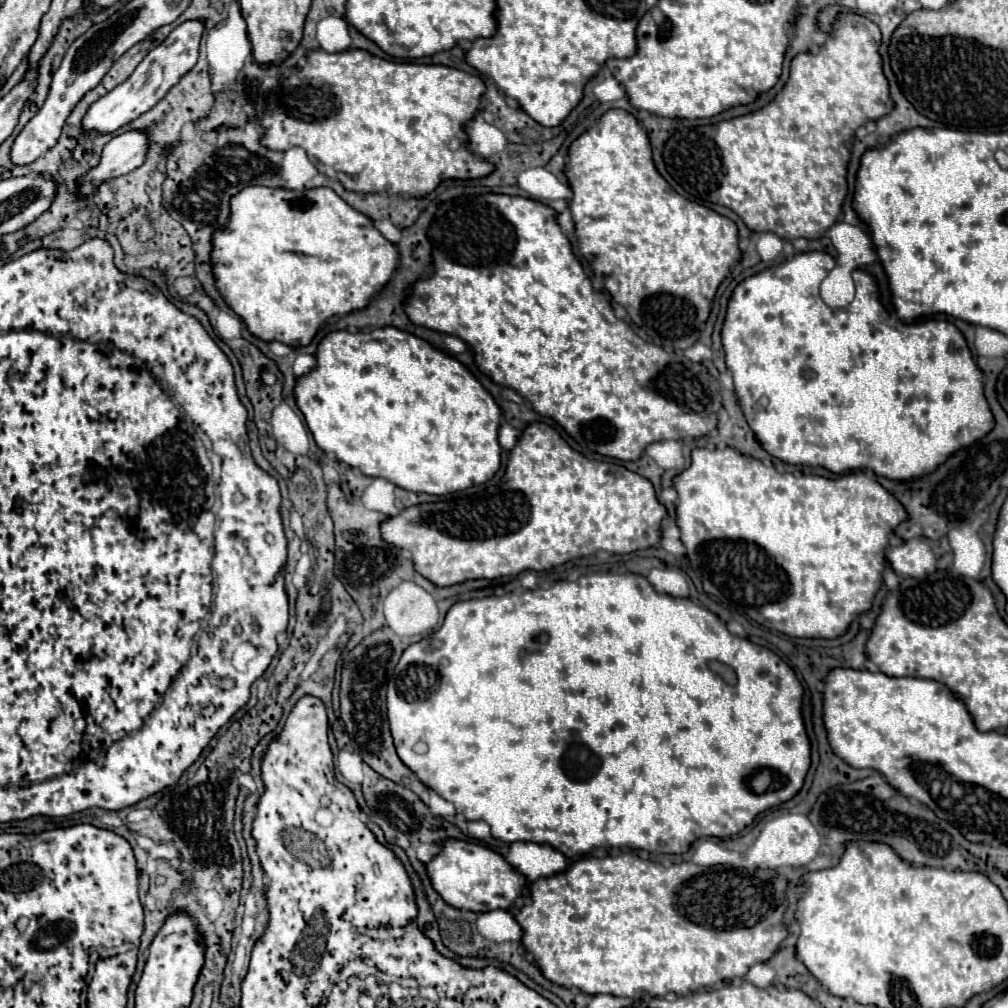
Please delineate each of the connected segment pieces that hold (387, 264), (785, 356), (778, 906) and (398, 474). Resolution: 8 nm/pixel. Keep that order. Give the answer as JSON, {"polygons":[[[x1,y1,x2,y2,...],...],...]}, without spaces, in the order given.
{"polygons":[[[244,187,242,191,238,191,236,195,230,197,230,215,226,225,222,225,218,231,212,233,212,253,210,253,210,261,212,261,212,275,214,275,214,283,218,287,218,291,222,293,224,301,228,303,228,307,242,317,242,321,246,323,248,331,264,341,280,341,288,347,302,347,308,345,316,331,320,329,320,325,332,317,332,315,346,315,350,311,356,309,364,309,368,305,368,301,384,289,386,281,392,277,394,273,394,265,398,265,398,253,394,253,394,245,382,237,380,231,374,229,372,221,358,213,356,209,352,209,346,201,342,201,332,189,328,187,316,187,316,189,304,189,304,191,294,191,294,189,270,189,270,187]],[[806,251,806,253,796,253,790,261,768,267,736,285,736,289,732,291,728,299,726,317,722,323,722,347,726,353,726,367,734,379,738,405,750,429,754,431,754,437,760,443,760,447,786,463,800,463,800,465,814,465,814,467,820,465,832,473,842,473,848,469,870,469,876,475,898,479,898,481,932,473,942,461,946,461,946,457,950,457,950,453,956,453,958,449,966,445,972,445,974,441,978,441,978,437,984,437,994,427,994,417,988,409,988,403,982,391,982,371,974,363,972,353,966,345,966,339,950,321,926,319,920,323,904,323,896,317,890,317,890,313,878,301,874,279,862,269,852,271,852,279,856,285,854,301,846,305,844,309,836,309,836,311,830,309,820,299,818,287,822,279,828,275,828,269,834,269,834,267,836,267,836,261,832,255,824,251]],[[622,853,618,857,586,857,564,869,562,873,556,873,552,877,544,877,532,883,532,905,524,905,518,909,514,915,516,921,522,927,522,945,526,951,534,957,538,963,542,975,550,979,556,985,562,987,576,987,588,995,598,995,598,993,608,993,616,997,630,997,630,999,640,999,642,995,650,997,662,997,668,991,674,991,676,995,686,995,688,991,696,991,700,987,712,987,712,983,734,979,734,977,744,977,746,971,762,961,768,961,776,951,780,941,786,939,786,901,784,897,786,881,778,877,774,871,768,869,708,869,700,867,694,863,678,863,672,867,664,867,660,863,644,861,638,855,632,853]],[[380,327,380,329,372,329,368,333,332,331,324,339,320,339,314,357,316,357,316,367,296,379,294,399,296,399,298,409,306,417,306,425,308,425,316,445,324,453,334,455,338,461,342,461,354,469,360,469,368,477,382,477,382,479,394,483,396,487,416,491,416,493,430,493,430,495,446,495,446,493,452,493,458,489,466,489,470,485,486,483,500,469,500,445,498,445,500,409,498,409,496,401,492,399,492,395,472,377,472,373,460,361,450,357,448,353,432,349,432,345,428,345,424,339,414,339,412,333,400,331,396,327]]]}

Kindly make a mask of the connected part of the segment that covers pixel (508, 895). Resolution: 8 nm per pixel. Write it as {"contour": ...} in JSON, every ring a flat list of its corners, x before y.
{"contour":[[452,837,440,843,440,853,430,863,426,863,426,873,432,887,448,905,476,913,490,909,508,909,516,901,516,897,522,895,522,889,526,885,526,877,514,873,514,869,506,865,502,855,480,843,460,841]]}

